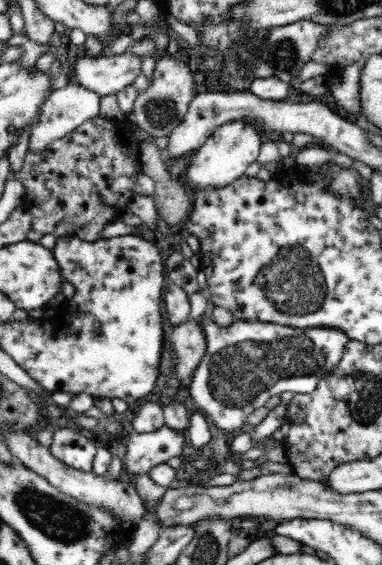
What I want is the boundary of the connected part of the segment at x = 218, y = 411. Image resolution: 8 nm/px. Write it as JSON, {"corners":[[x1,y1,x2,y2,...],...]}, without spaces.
{"corners":[[212,319,202,320,207,336,208,348,193,376,185,384,187,400,191,411,200,410,223,430,248,430,244,418,255,408,263,408,265,402,283,392,310,394,318,382,337,364,349,339,337,329,301,329,279,324,263,324,234,320,230,328,220,328]]}

